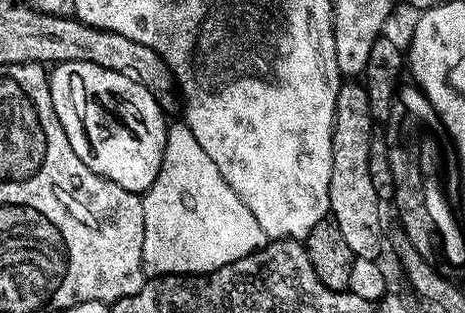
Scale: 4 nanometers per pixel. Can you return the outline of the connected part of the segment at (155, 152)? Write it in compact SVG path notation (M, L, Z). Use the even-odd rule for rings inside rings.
M59 62L48 71L51 104L59 124L75 148L75 156L99 176L127 188L132 194L144 195L151 188L165 151L166 111L135 80L127 80L111 68L86 62Z

